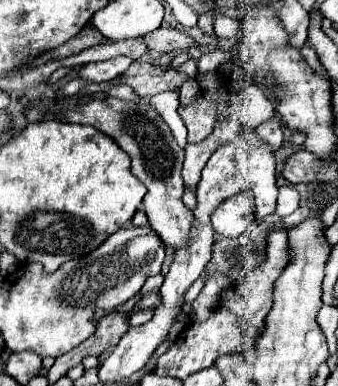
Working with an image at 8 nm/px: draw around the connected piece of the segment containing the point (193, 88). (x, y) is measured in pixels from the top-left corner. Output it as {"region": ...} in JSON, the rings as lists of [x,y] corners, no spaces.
{"region":[[[189,79],[181,85],[181,103],[183,105],[189,105],[197,95],[199,95],[199,85],[195,79]]]}

